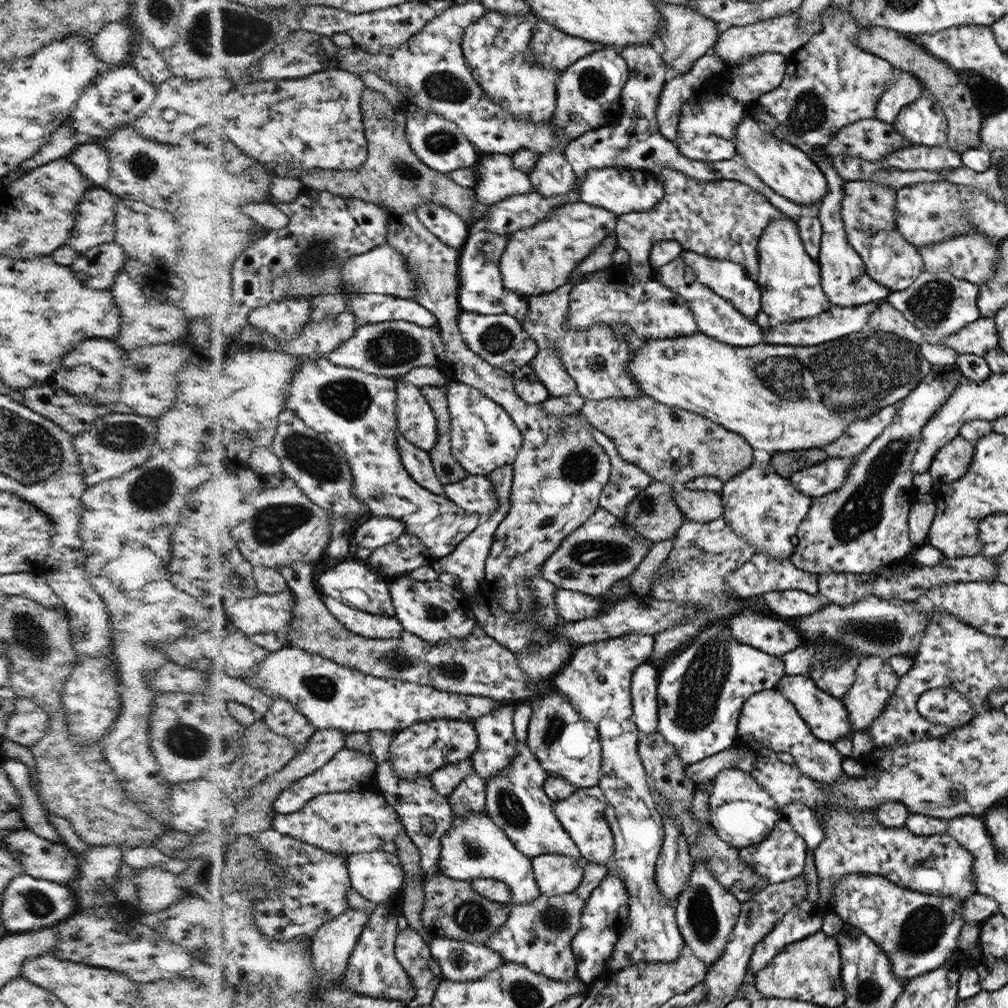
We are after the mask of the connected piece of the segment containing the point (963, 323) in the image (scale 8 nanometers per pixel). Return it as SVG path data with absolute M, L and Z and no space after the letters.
M926 272L910 287L902 291L891 291L886 301L904 314L930 344L941 344L948 336L955 335L982 317L979 313L979 285L969 280L960 280L948 272Z

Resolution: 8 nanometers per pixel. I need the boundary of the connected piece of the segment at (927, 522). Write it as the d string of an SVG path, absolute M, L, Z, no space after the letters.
M931 493L921 496L921 502L914 502L910 512L910 527L911 527L911 541L912 545L916 548L922 546L928 538L929 528L931 527L932 520L936 516L937 508L937 495L935 498L931 498Z

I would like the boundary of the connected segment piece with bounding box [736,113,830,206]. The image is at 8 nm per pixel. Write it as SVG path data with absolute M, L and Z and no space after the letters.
M746 113L746 118L740 122L736 131L737 157L752 169L764 184L774 189L776 194L785 196L799 205L809 206L822 201L826 190L830 188L826 188L826 180L824 180L824 174L818 170L819 166L810 162L810 158L799 147L784 142L781 136L775 137L766 129L768 127L765 124Z

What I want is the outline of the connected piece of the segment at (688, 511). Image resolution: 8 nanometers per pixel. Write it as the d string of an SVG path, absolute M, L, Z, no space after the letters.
M677 487L675 501L682 509L687 522L710 522L724 512L721 493L717 492Z

